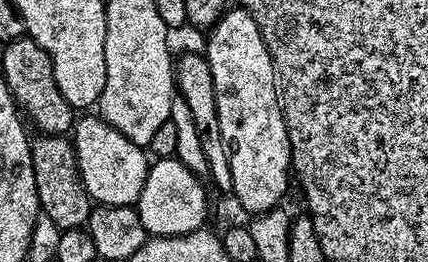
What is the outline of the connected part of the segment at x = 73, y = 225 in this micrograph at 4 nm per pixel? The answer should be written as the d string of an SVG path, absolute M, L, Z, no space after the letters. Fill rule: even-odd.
M39 134L30 144L32 169L36 173L36 193L41 214L55 222L60 231L85 228L90 220L92 200L84 189L76 165L74 144L66 135ZM38 138L38 139L37 139Z

